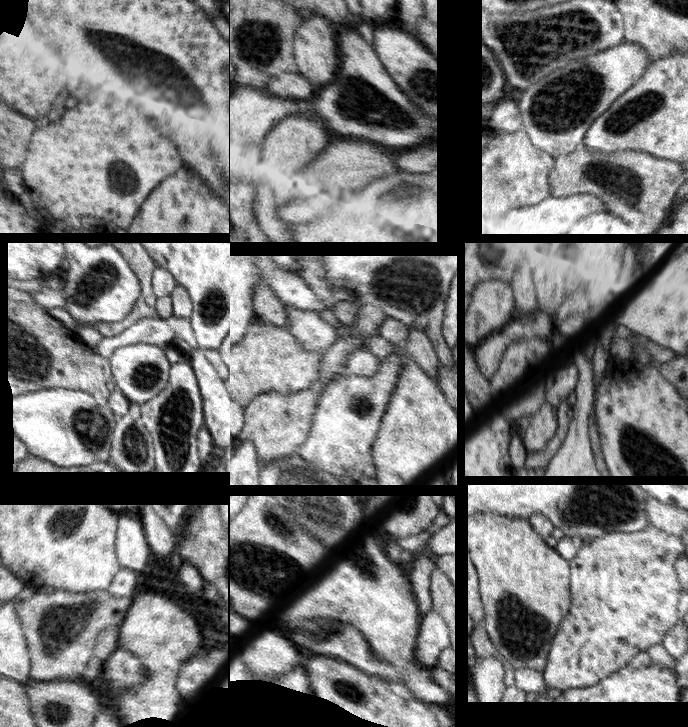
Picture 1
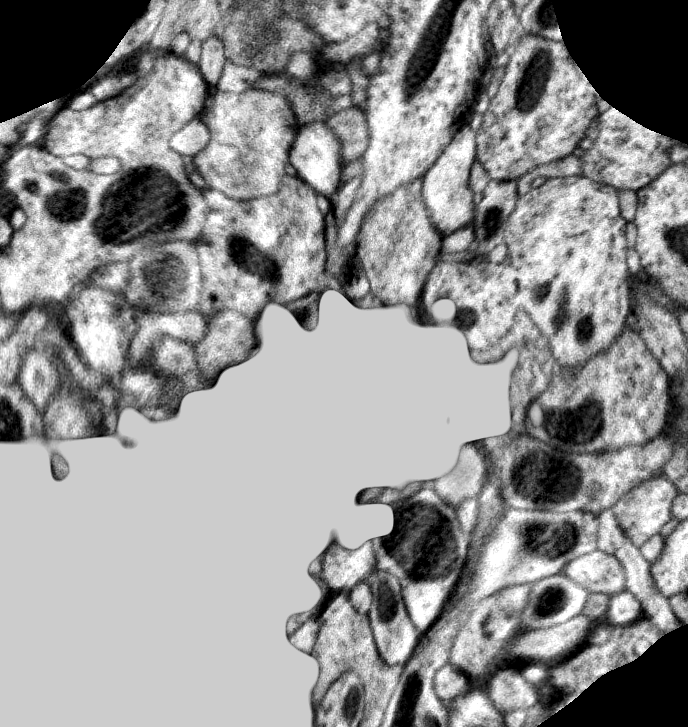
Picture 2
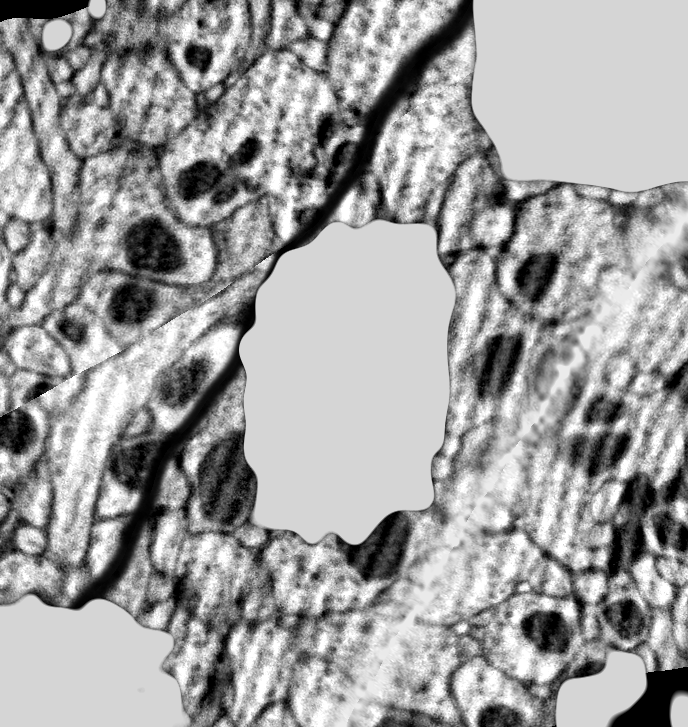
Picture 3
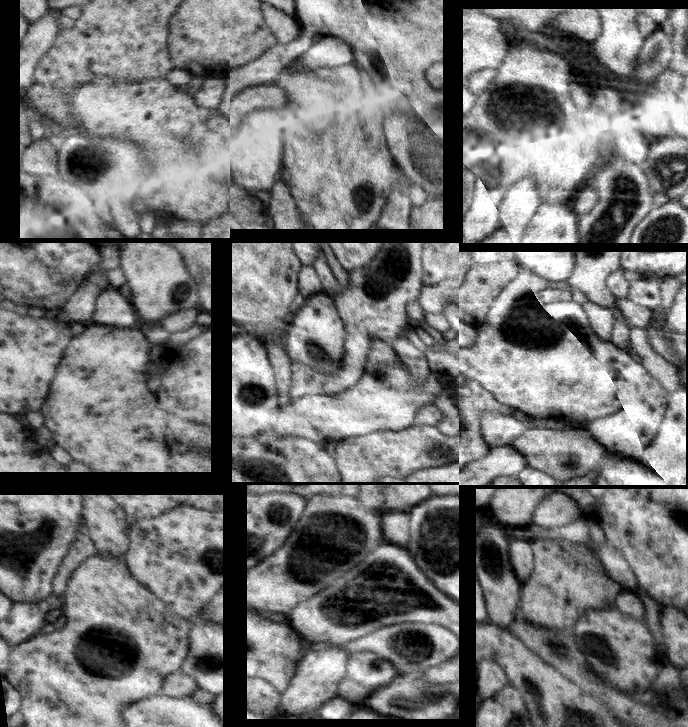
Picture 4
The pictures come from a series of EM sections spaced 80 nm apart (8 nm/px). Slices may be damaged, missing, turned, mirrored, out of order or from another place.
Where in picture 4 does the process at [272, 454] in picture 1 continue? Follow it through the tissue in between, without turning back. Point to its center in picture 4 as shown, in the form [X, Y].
[445, 252]

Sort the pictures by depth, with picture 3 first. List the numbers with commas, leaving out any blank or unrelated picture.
3, 2, 4, 1

